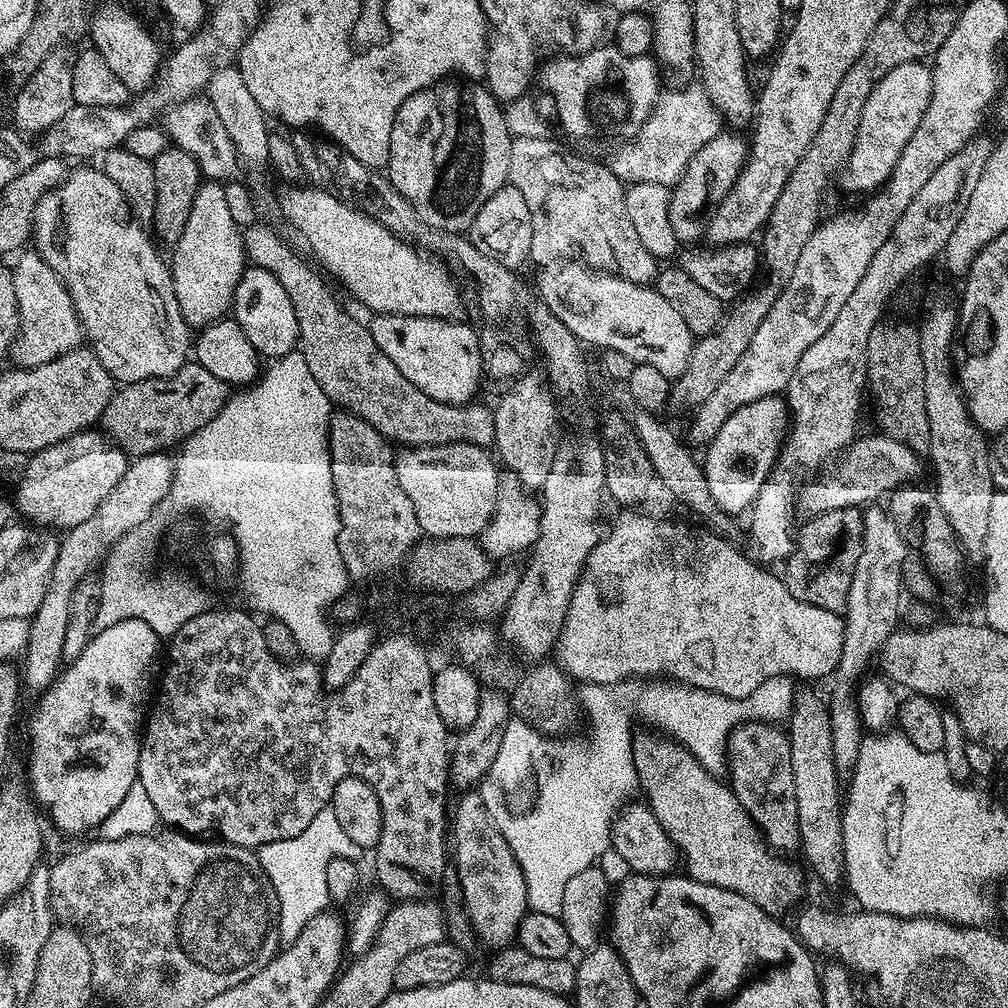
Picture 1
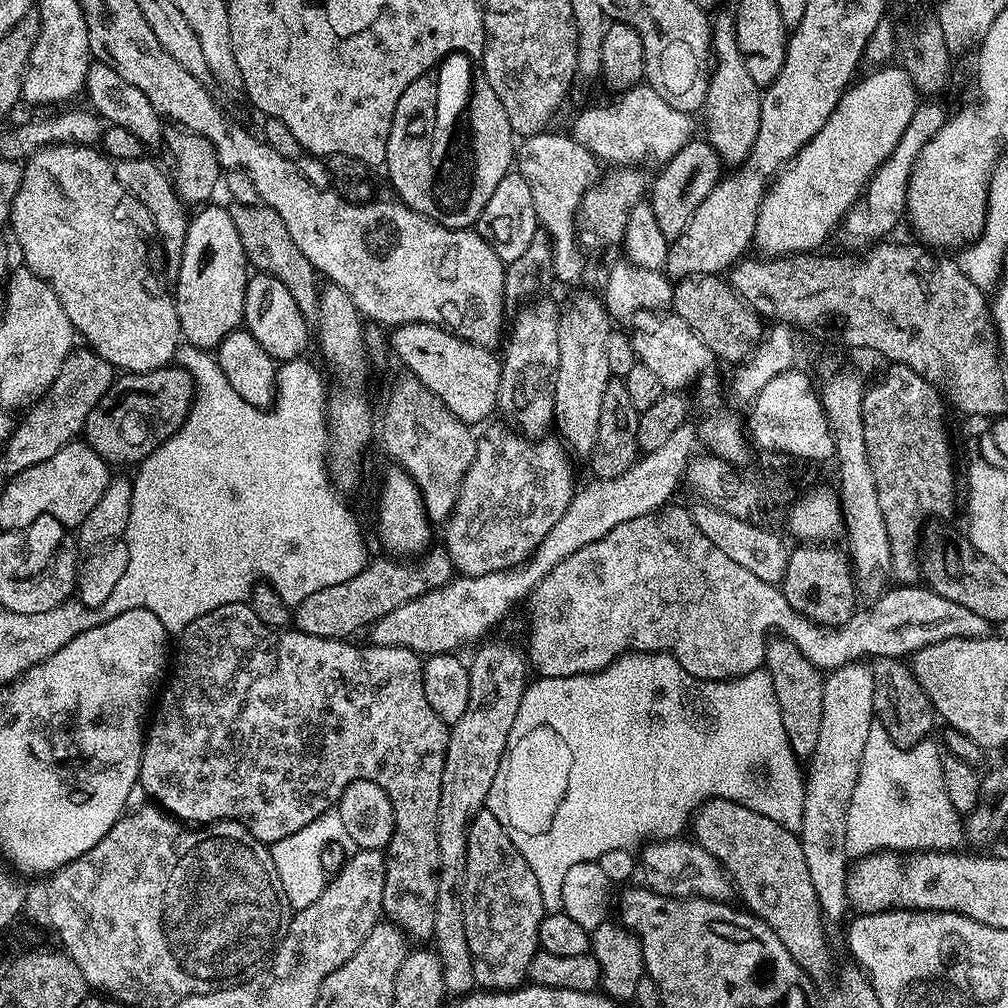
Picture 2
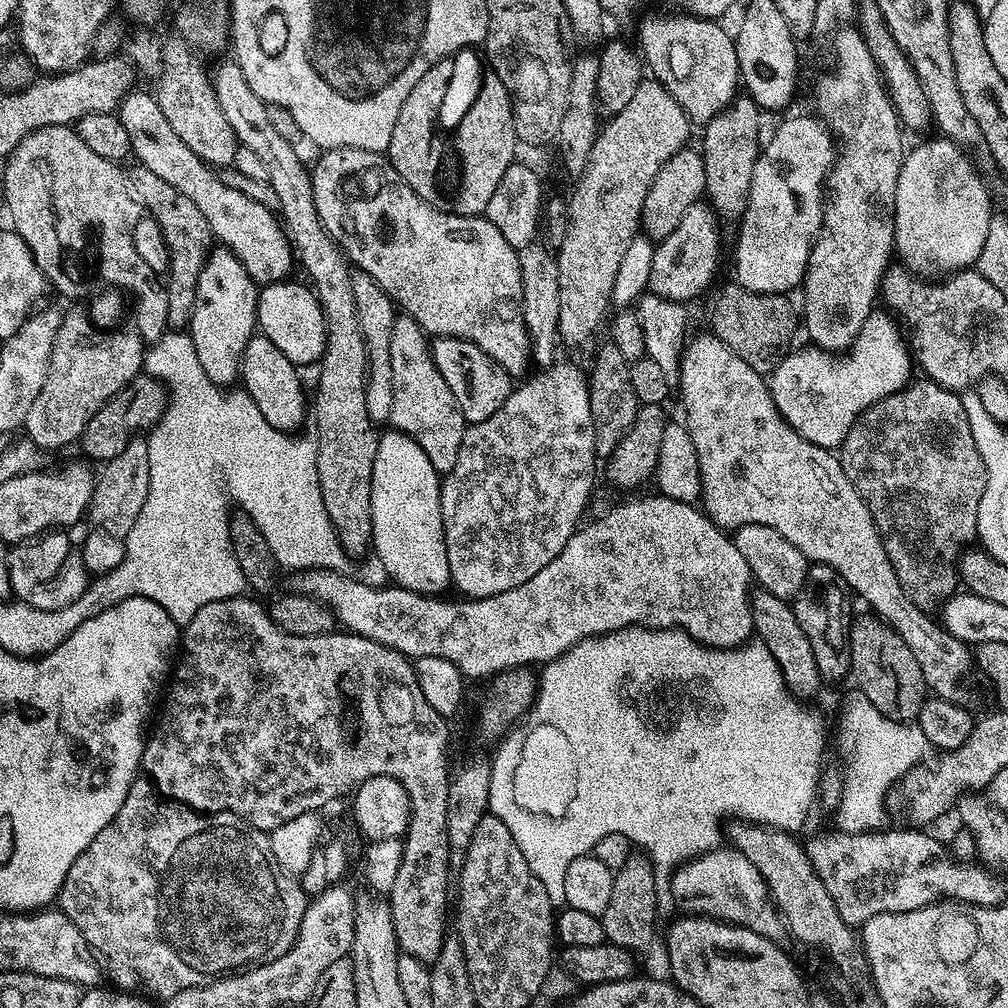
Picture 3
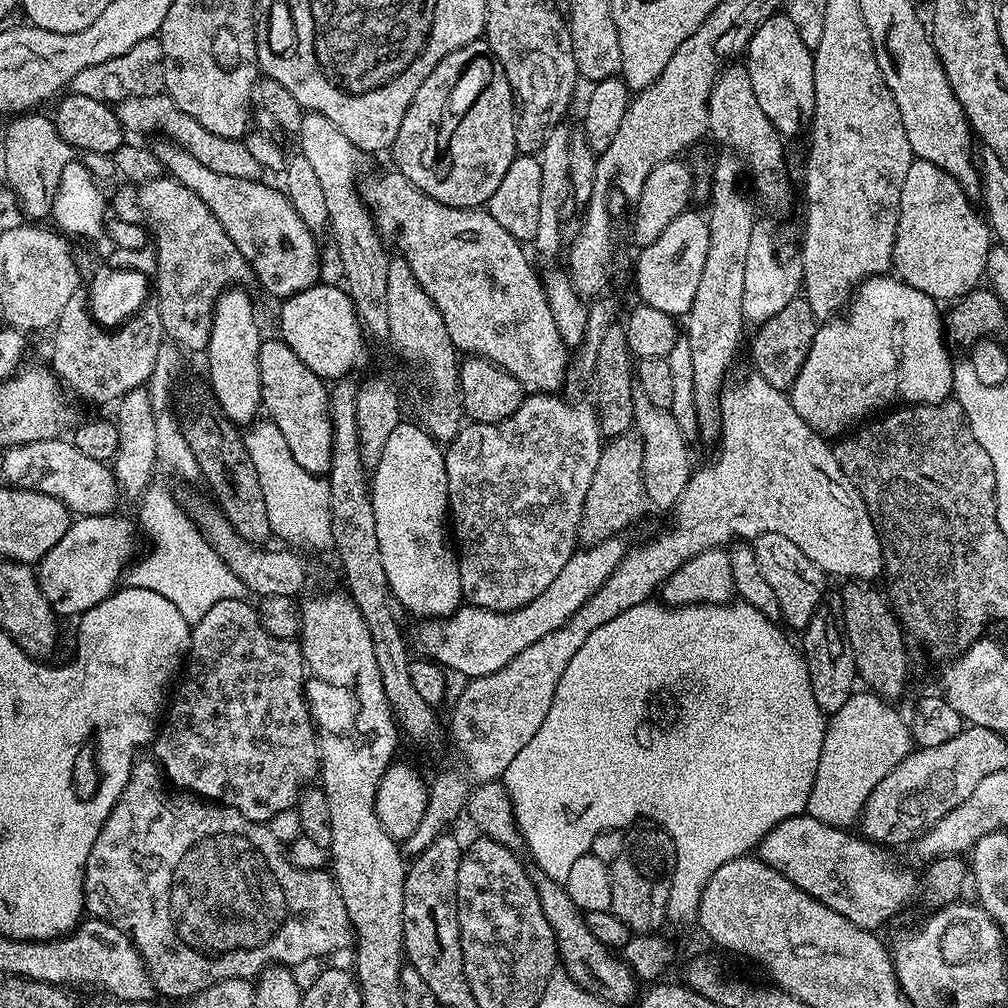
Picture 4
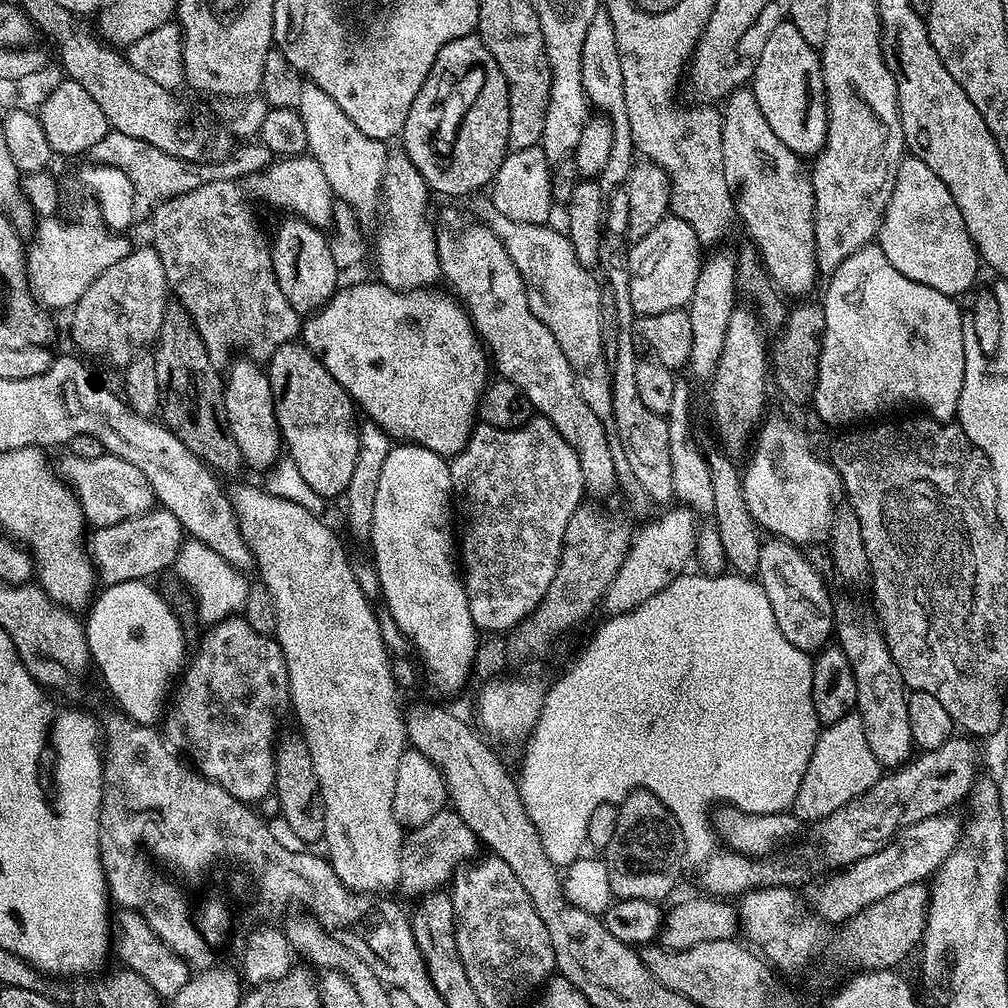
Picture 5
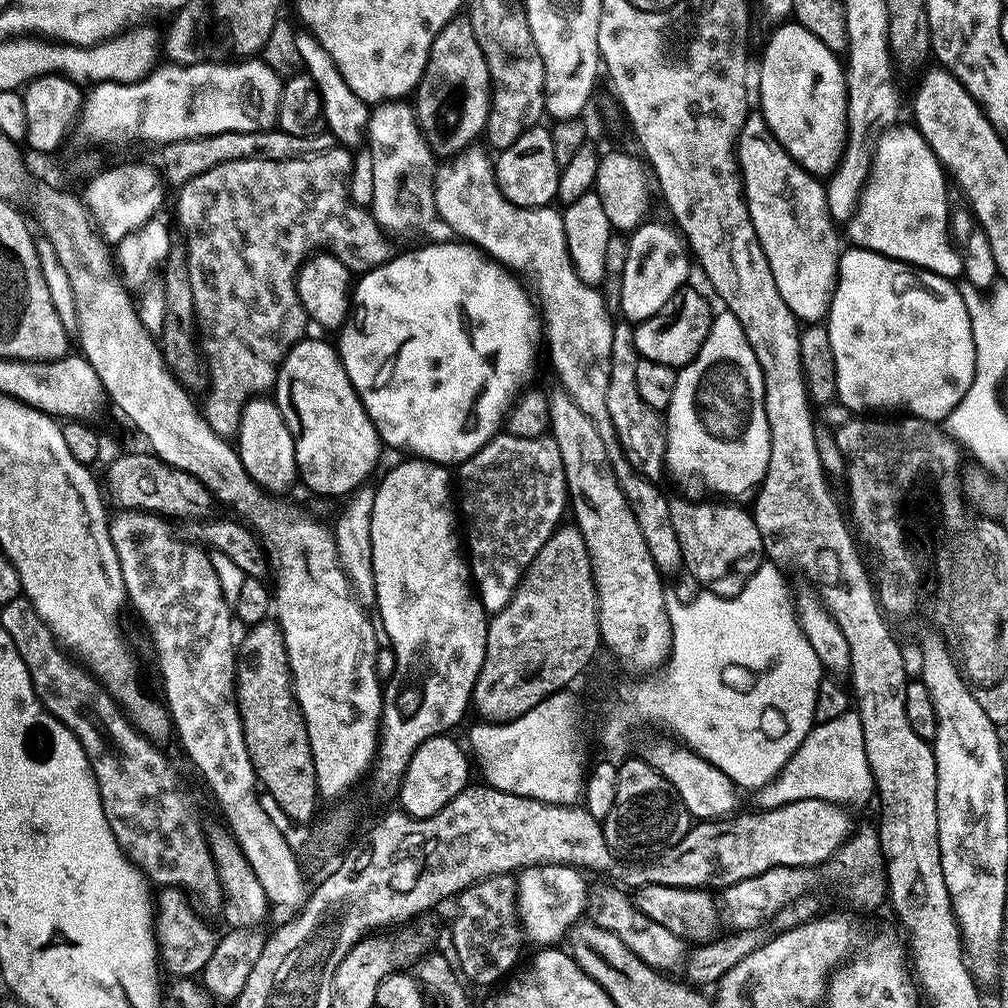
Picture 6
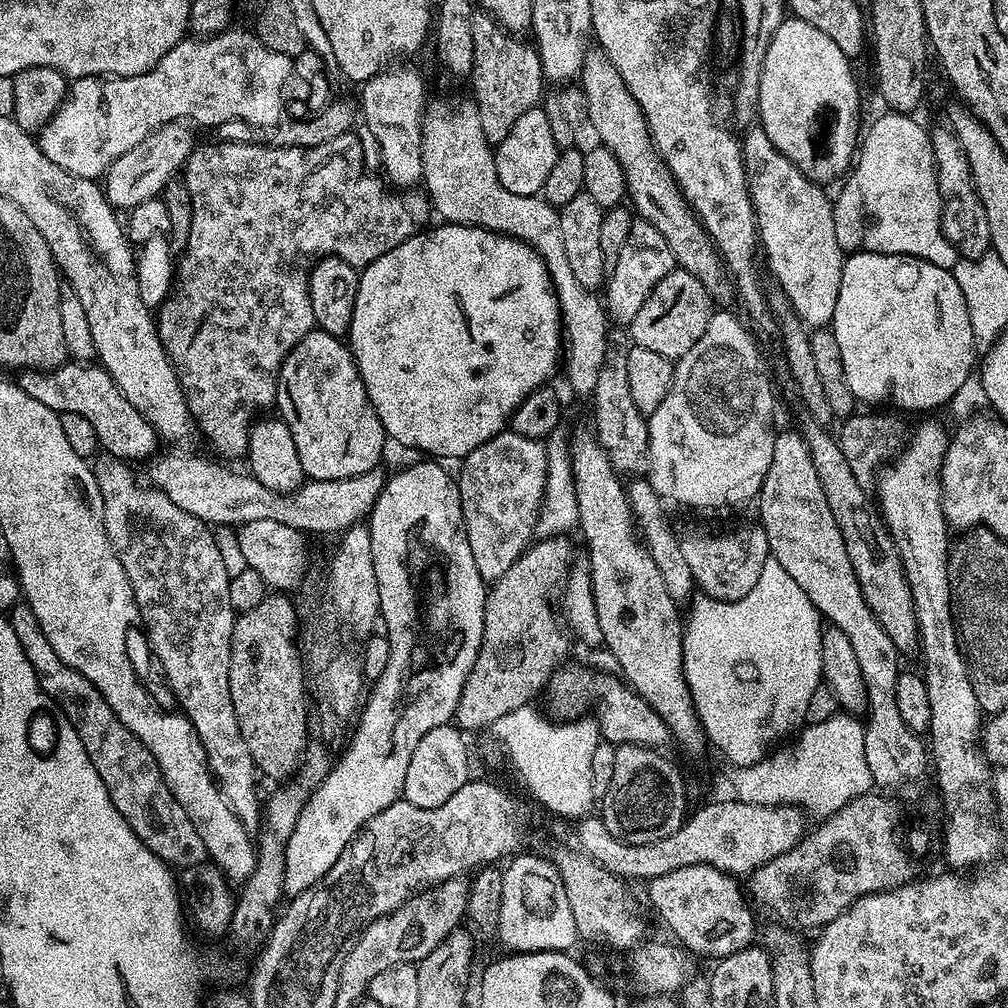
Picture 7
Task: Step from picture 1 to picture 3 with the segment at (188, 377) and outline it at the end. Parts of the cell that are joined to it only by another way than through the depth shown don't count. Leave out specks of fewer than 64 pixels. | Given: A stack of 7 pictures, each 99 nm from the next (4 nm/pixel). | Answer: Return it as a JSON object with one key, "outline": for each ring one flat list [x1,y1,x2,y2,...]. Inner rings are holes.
{"outline":[[147,374,137,376,122,390,118,390,114,398,106,401,98,410,98,414,90,418,90,422,86,422,86,430,82,430,78,448,89,456,87,457,89,461,105,462,122,454,122,450,126,449,131,440,155,428,168,404,168,393,168,389,153,376]]}

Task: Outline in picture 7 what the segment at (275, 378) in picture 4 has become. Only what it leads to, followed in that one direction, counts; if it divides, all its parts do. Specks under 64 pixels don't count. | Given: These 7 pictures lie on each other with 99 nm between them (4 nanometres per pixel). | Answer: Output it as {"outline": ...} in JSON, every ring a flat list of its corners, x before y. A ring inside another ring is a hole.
{"outline":[[314,330,310,334,306,334,306,338,302,338,302,342,298,342,298,346,294,346,292,353,284,359,284,365,280,371,280,386,276,394,276,404,278,405,278,409,280,408,280,412,278,412,279,419,288,425,290,434,294,438,294,446,298,450,298,462,302,462,302,470,309,481,350,479,358,475,364,475,367,471,375,469,380,464,379,460,380,455,384,452,386,433,382,422,378,418,378,414,374,410,374,406,370,402,368,391,360,377,356,360,352,356,351,347,341,337,332,336,328,332]]}

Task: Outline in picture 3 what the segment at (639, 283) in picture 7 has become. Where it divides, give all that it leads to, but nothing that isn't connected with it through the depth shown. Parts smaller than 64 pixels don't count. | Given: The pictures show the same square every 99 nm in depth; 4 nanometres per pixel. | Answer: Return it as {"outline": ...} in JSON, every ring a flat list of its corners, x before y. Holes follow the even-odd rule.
{"outline":[[697,202,690,206,690,210,682,214,678,227,656,244,648,283,651,295,681,302,689,302,702,295,720,264,720,227,721,221,707,203]]}

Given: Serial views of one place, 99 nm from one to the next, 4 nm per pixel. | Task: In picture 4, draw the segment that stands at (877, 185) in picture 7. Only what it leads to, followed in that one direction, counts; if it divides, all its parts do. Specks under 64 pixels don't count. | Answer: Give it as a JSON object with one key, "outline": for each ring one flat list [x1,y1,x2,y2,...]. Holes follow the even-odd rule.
{"outline":[[913,159,906,182,902,182,898,230,892,247,895,275,937,302,961,300,966,293,981,287,994,235,985,217,976,213,972,204,975,203,964,193,964,187,946,170]]}

